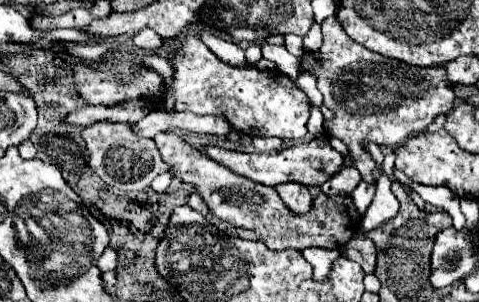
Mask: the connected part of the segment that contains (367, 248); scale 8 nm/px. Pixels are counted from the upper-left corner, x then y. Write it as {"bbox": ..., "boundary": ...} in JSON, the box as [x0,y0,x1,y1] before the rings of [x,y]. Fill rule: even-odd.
{"bbox":[341,234,377,274],"boundary":[[[355,234],[349,240],[349,244],[343,246],[343,252],[341,254],[347,256],[347,258],[351,258],[351,260],[357,260],[367,274],[375,270],[375,258],[377,258],[375,244],[365,234]]]}

